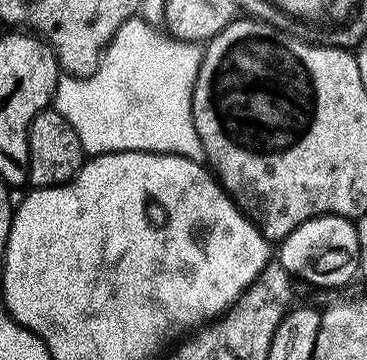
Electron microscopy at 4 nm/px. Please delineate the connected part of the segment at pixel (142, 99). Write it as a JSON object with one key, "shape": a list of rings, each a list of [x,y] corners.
{"shape":[[[143,18],[127,20],[105,48],[104,59],[95,74],[60,77],[54,107],[74,126],[78,142],[82,142],[89,157],[102,156],[105,152],[162,152],[197,162],[204,160],[204,147],[192,121],[192,91],[200,69],[201,49],[183,40],[164,37],[152,28],[155,27]]]}

